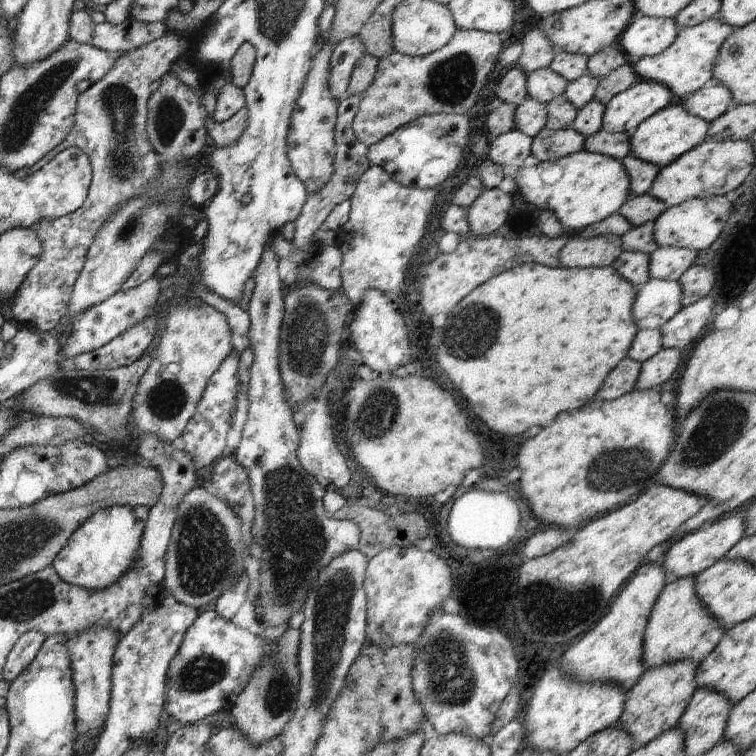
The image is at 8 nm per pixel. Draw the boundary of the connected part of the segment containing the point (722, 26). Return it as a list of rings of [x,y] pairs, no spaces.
[[[718,17],[693,27],[684,27],[678,31],[674,42],[664,52],[653,57],[633,60],[633,67],[636,74],[644,81],[663,84],[671,90],[676,100],[681,101],[686,95],[713,83],[714,57],[731,32],[732,26],[720,21]]]

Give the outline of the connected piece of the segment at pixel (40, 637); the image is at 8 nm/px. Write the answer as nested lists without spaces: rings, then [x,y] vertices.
[[[36,629],[25,632],[14,645],[3,666],[3,678],[6,682],[14,682],[20,673],[34,660],[46,635]]]

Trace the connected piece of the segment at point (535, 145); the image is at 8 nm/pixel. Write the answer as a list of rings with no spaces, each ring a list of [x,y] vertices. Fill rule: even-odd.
[[[544,127],[532,139],[531,154],[542,163],[580,152],[585,136],[570,128],[555,131]]]

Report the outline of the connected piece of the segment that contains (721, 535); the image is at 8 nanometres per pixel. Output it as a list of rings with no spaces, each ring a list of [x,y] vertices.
[[[739,510],[730,515],[716,519],[714,522],[705,524],[692,534],[684,535],[681,540],[676,541],[668,551],[665,552],[663,563],[660,565],[663,571],[670,572],[674,578],[683,579],[686,577],[696,577],[702,571],[710,568],[744,537],[745,512]]]

